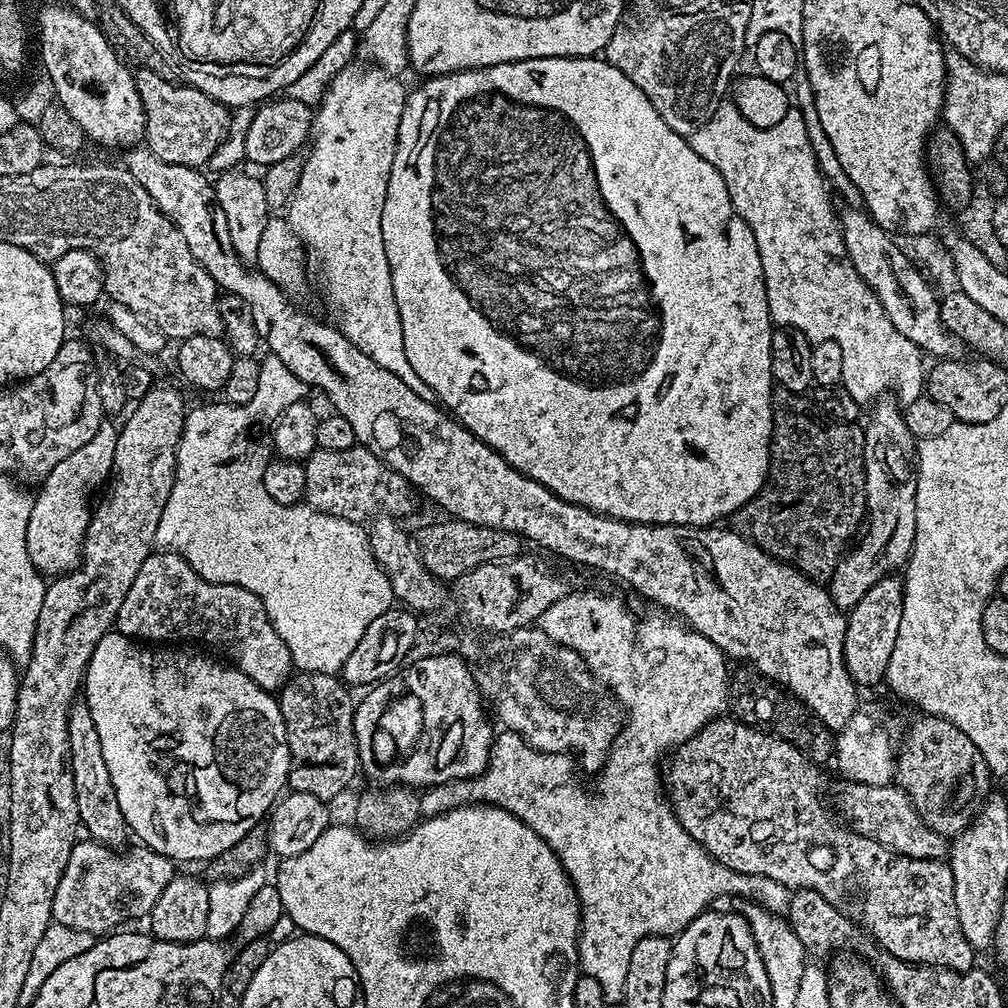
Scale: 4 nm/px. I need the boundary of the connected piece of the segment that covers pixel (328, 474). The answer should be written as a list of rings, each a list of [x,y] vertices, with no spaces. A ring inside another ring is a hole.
[[[363,446],[350,450],[317,448],[303,461],[303,465],[306,476],[304,500],[309,508],[322,514],[364,522],[377,514],[401,518],[412,508],[412,485],[389,464],[380,463],[380,459]]]

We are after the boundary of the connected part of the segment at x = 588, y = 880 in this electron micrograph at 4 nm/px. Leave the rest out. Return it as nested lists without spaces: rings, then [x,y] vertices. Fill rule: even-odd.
[[[569,591],[567,596],[558,598],[558,602],[554,602],[554,606],[546,609],[546,614],[542,614],[538,621],[538,626],[542,630],[542,634],[546,634],[554,642],[558,642],[562,646],[566,646],[570,650],[574,650],[580,655],[591,670],[592,675],[599,678],[606,685],[607,691],[616,697],[621,709],[626,710],[626,723],[623,725],[622,731],[616,737],[616,741],[612,743],[612,748],[608,752],[608,758],[603,768],[599,771],[600,777],[596,780],[596,792],[587,792],[582,788],[578,781],[575,780],[576,772],[572,769],[573,761],[566,758],[562,752],[539,752],[527,742],[517,742],[517,739],[510,734],[504,734],[504,737],[493,739],[492,755],[488,757],[488,764],[484,767],[483,773],[478,776],[472,776],[468,780],[451,780],[450,782],[442,782],[436,784],[433,788],[423,789],[419,793],[420,797],[420,814],[421,817],[441,816],[455,808],[461,808],[467,804],[492,804],[495,808],[501,808],[514,814],[522,822],[532,825],[535,832],[539,832],[543,840],[547,840],[550,850],[554,850],[554,854],[561,860],[562,866],[566,870],[566,874],[572,880],[572,885],[576,888],[576,897],[580,900],[580,934],[576,941],[576,949],[580,955],[580,970],[583,975],[590,978],[598,978],[599,984],[602,986],[602,994],[605,1001],[609,1005],[619,1005],[624,998],[624,987],[626,986],[626,970],[630,967],[630,954],[634,950],[634,946],[642,938],[647,936],[667,936],[675,937],[684,931],[684,928],[694,922],[696,916],[709,911],[713,907],[712,900],[716,900],[719,896],[749,896],[749,901],[755,902],[770,912],[777,914],[787,913],[788,901],[790,899],[790,889],[782,886],[778,882],[774,882],[765,876],[747,876],[741,872],[730,870],[726,866],[722,866],[720,861],[715,860],[706,849],[699,844],[698,841],[687,830],[685,830],[678,818],[672,813],[672,807],[668,805],[667,795],[662,787],[662,772],[656,763],[660,760],[660,755],[664,751],[675,749],[677,746],[689,740],[698,729],[706,726],[708,721],[719,717],[720,712],[725,711],[726,705],[730,700],[730,671],[724,665],[726,663],[726,655],[723,650],[714,644],[710,638],[704,637],[702,634],[689,630],[687,627],[679,628],[676,624],[667,624],[664,620],[643,620],[640,616],[635,616],[632,612],[624,609],[624,604],[620,600],[615,600],[612,596],[599,596],[596,592],[576,592]]]

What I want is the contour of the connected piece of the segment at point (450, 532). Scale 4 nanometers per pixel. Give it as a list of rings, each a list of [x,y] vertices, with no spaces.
[[[444,518],[441,524],[428,524],[420,533],[415,533],[414,543],[420,561],[430,574],[441,582],[455,582],[459,576],[483,564],[498,564],[515,560],[521,555],[522,538],[510,530],[487,528],[467,524],[464,520]]]

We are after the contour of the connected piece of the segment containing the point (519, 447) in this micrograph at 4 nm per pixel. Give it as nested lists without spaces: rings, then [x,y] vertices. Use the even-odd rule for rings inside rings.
[[[551,56],[551,57],[550,57],[550,58],[534,58],[534,59],[533,59],[533,60],[519,60],[519,61],[518,61],[518,62],[506,62],[506,63],[505,63],[505,64],[499,64],[499,65],[498,65],[498,66],[490,66],[490,67],[489,67],[489,68],[468,68],[468,69],[466,69],[466,70],[465,70],[465,71],[464,71],[464,72],[451,72],[451,73],[450,73],[450,74],[446,74],[446,75],[445,75],[445,76],[429,76],[429,77],[427,77],[427,79],[425,79],[425,80],[424,80],[424,81],[423,81],[423,82],[420,82],[420,83],[424,83],[424,84],[420,84],[420,85],[418,85],[418,86],[417,86],[417,88],[416,88],[416,89],[414,89],[414,90],[413,90],[413,89],[411,89],[411,91],[409,91],[409,92],[408,92],[408,100],[407,100],[407,101],[406,101],[406,103],[404,103],[404,109],[403,109],[403,110],[402,110],[402,118],[401,118],[401,119],[400,119],[400,121],[399,121],[399,122],[398,122],[398,142],[397,142],[397,143],[396,143],[396,149],[395,149],[395,150],[394,150],[394,166],[393,166],[393,167],[392,167],[392,169],[391,169],[391,170],[390,170],[390,182],[389,182],[389,183],[388,183],[388,185],[387,185],[387,186],[386,186],[386,190],[385,190],[385,191],[384,191],[384,193],[382,193],[382,200],[384,200],[384,205],[379,205],[379,208],[378,208],[378,211],[380,211],[380,213],[381,213],[381,214],[382,214],[382,242],[383,242],[383,243],[384,243],[384,245],[385,245],[385,246],[386,246],[386,262],[390,262],[390,278],[391,278],[391,279],[392,279],[392,285],[393,285],[393,286],[394,286],[394,298],[395,298],[395,299],[396,299],[396,301],[397,301],[397,302],[398,302],[398,314],[399,314],[399,315],[400,315],[400,317],[401,317],[401,318],[402,318],[402,342],[403,342],[403,343],[404,343],[404,349],[405,349],[405,350],[406,350],[406,358],[410,358],[410,366],[414,366],[414,374],[418,374],[418,378],[422,378],[422,382],[426,382],[426,386],[430,386],[430,390],[434,390],[434,391],[435,391],[435,392],[436,392],[436,398],[437,398],[437,401],[439,401],[439,403],[440,403],[440,404],[441,404],[441,405],[443,405],[443,407],[444,407],[444,408],[445,408],[445,409],[448,409],[448,410],[450,410],[450,412],[451,412],[451,415],[453,415],[453,416],[455,416],[455,417],[456,417],[456,419],[457,419],[457,420],[459,420],[459,421],[460,421],[460,423],[462,423],[462,424],[465,424],[465,425],[466,425],[466,427],[468,427],[468,428],[469,428],[469,429],[470,429],[470,431],[471,431],[471,432],[472,432],[472,433],[473,433],[473,434],[475,434],[475,436],[477,436],[477,437],[478,437],[478,439],[479,439],[479,440],[481,440],[481,442],[483,442],[483,443],[484,443],[484,444],[489,444],[489,446],[490,446],[490,447],[492,447],[492,448],[493,448],[493,450],[494,450],[494,451],[496,451],[496,453],[497,453],[497,454],[498,454],[498,455],[500,455],[500,456],[501,456],[501,457],[502,457],[502,459],[503,459],[503,460],[505,460],[505,462],[506,462],[506,463],[507,463],[507,464],[509,464],[509,465],[510,465],[510,467],[512,467],[512,468],[517,468],[517,469],[518,469],[518,470],[519,470],[519,472],[521,472],[521,473],[522,473],[522,474],[523,474],[523,475],[524,475],[524,476],[529,476],[529,477],[530,477],[530,478],[531,478],[531,480],[533,480],[533,481],[534,481],[534,482],[538,482],[538,483],[539,483],[539,484],[541,484],[541,485],[542,485],[542,486],[546,486],[546,487],[547,487],[547,488],[549,488],[549,489],[550,489],[550,491],[551,491],[551,492],[553,492],[553,494],[555,494],[555,496],[560,496],[560,497],[561,497],[561,498],[563,498],[563,500],[569,500],[569,502],[571,502],[571,503],[572,503],[572,504],[579,504],[579,505],[580,505],[580,506],[582,506],[582,507],[586,507],[586,508],[588,508],[588,509],[589,509],[589,510],[590,510],[590,511],[594,511],[594,512],[598,512],[598,513],[600,513],[600,514],[602,514],[602,515],[606,515],[606,516],[612,516],[612,517],[613,517],[613,518],[614,518],[614,519],[618,519],[618,520],[624,520],[624,521],[627,521],[627,522],[630,522],[630,523],[634,523],[634,524],[672,524],[672,525],[688,525],[688,526],[690,526],[690,527],[700,527],[700,528],[707,528],[707,527],[709,527],[709,526],[712,526],[712,525],[715,525],[715,524],[716,524],[716,523],[717,523],[717,522],[720,522],[720,521],[723,521],[723,520],[724,520],[724,519],[725,519],[725,518],[728,518],[728,517],[730,517],[730,516],[732,516],[732,514],[733,514],[733,513],[734,513],[734,512],[736,512],[736,511],[737,511],[737,510],[738,510],[738,509],[740,509],[740,508],[742,508],[742,507],[744,507],[744,506],[746,506],[746,502],[750,502],[750,501],[751,501],[751,500],[753,500],[753,498],[755,498],[755,497],[756,497],[756,496],[757,496],[757,494],[759,494],[759,492],[761,492],[761,490],[762,490],[762,489],[763,489],[763,488],[764,488],[764,486],[765,486],[765,483],[766,483],[766,481],[767,481],[767,479],[768,479],[768,474],[769,474],[769,471],[770,471],[770,465],[768,465],[768,463],[770,463],[770,462],[771,462],[771,460],[772,460],[772,408],[773,408],[773,412],[774,412],[774,381],[773,381],[773,378],[772,378],[772,371],[771,371],[771,370],[770,370],[770,342],[771,342],[771,341],[772,341],[772,330],[773,330],[773,327],[774,327],[774,325],[773,325],[773,322],[772,322],[772,319],[771,319],[771,318],[770,318],[770,310],[769,310],[769,309],[768,309],[768,299],[767,299],[767,298],[766,298],[766,286],[765,286],[765,285],[764,285],[764,275],[763,275],[763,274],[762,274],[762,258],[761,258],[761,257],[760,257],[760,255],[759,255],[759,254],[758,254],[758,246],[757,246],[757,245],[756,245],[756,243],[755,243],[755,242],[754,242],[754,234],[753,234],[753,233],[752,233],[752,231],[751,231],[751,230],[750,230],[750,226],[746,226],[746,222],[745,222],[745,221],[744,221],[744,220],[743,220],[743,219],[742,219],[742,217],[740,217],[740,215],[739,215],[739,214],[738,214],[738,213],[737,213],[737,212],[736,212],[736,211],[735,211],[735,210],[734,210],[734,206],[733,206],[733,205],[732,205],[732,203],[731,203],[731,202],[730,202],[730,194],[729,194],[729,193],[728,193],[728,191],[727,191],[727,190],[726,190],[726,182],[722,182],[722,174],[718,174],[718,170],[714,170],[714,166],[713,166],[713,165],[712,165],[712,164],[711,164],[711,163],[710,163],[710,162],[706,162],[706,158],[702,158],[702,157],[701,157],[701,156],[699,156],[699,155],[698,155],[698,154],[694,154],[694,150],[693,150],[693,149],[692,149],[692,146],[691,146],[691,143],[689,143],[689,141],[688,141],[688,140],[687,140],[687,139],[685,139],[685,137],[682,137],[682,136],[680,136],[680,135],[679,135],[679,134],[678,134],[678,133],[677,133],[677,132],[675,132],[675,131],[674,131],[674,130],[670,130],[670,126],[666,126],[666,124],[665,124],[665,123],[664,123],[664,122],[662,122],[662,114],[658,114],[658,110],[654,110],[654,106],[653,106],[653,105],[652,105],[652,103],[651,103],[651,102],[650,102],[650,98],[646,98],[646,94],[642,94],[642,90],[638,90],[638,86],[634,86],[634,82],[630,82],[630,78],[626,78],[626,74],[622,74],[622,70],[618,70],[618,69],[617,69],[617,68],[615,68],[615,67],[614,67],[614,66],[613,66],[613,65],[612,65],[612,64],[609,64],[609,63],[608,63],[608,61],[607,61],[607,60],[605,60],[605,59],[603,59],[603,58],[593,58],[593,57],[591,57],[591,56]]]

